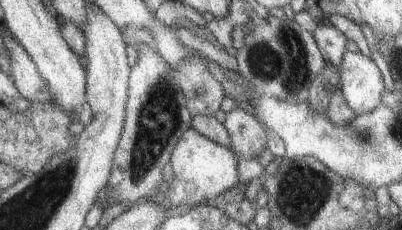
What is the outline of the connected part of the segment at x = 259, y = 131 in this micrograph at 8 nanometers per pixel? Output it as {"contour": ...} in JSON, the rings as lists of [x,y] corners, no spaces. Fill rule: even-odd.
{"contour":[[[236,107],[225,113],[223,128],[229,136],[229,149],[236,158],[252,159],[265,150],[264,126],[253,116]]]}

